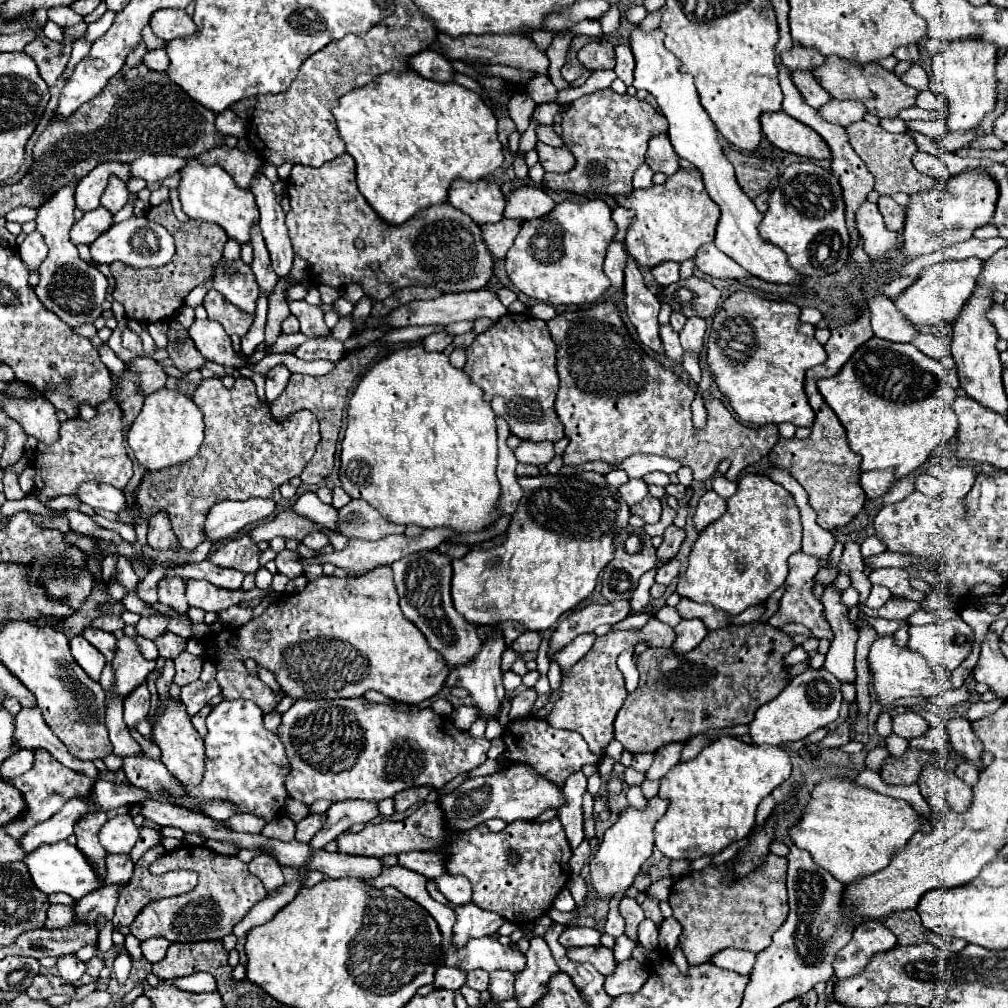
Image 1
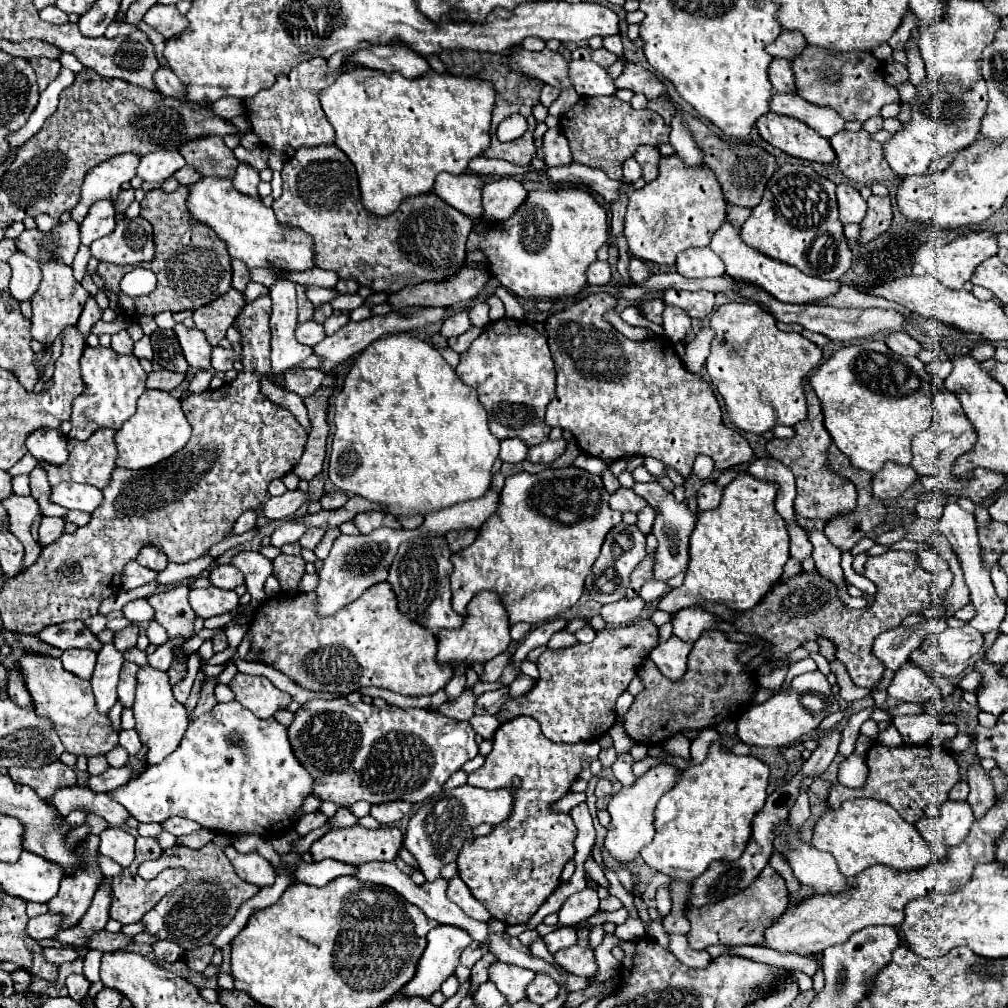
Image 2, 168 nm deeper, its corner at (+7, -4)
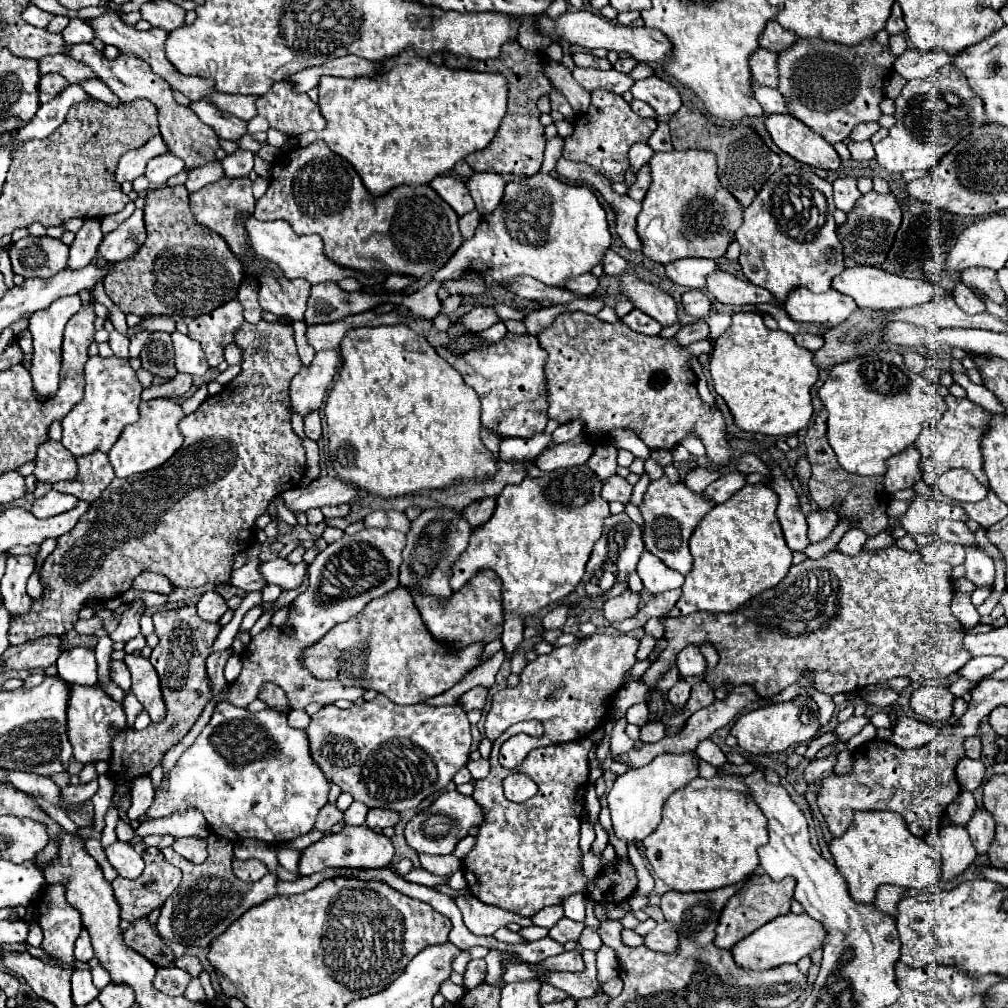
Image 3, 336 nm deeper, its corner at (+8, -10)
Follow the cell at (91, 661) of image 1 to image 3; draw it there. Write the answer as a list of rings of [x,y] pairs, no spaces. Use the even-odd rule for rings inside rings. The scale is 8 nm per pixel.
[[[73,648],[63,652],[57,660],[57,670],[59,676],[69,684],[97,684],[97,662],[93,656],[93,648]]]

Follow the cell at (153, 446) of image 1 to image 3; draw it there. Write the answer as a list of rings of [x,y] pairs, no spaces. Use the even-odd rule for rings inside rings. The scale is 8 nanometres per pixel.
[[[155,398],[149,402],[141,402],[139,412],[141,412],[139,422],[127,426],[123,430],[123,434],[119,436],[119,440],[115,442],[115,448],[109,452],[109,460],[111,460],[111,466],[117,474],[117,478],[127,478],[127,476],[161,466],[183,444],[183,436],[181,436],[177,424],[185,416],[185,412],[177,402],[171,402],[169,398]]]

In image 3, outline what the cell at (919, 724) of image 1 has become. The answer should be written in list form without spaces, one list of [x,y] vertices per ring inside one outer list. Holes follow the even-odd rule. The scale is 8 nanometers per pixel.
[[[899,716],[891,734],[891,744],[899,748],[919,748],[921,744],[931,742],[937,736],[937,728],[907,716]]]

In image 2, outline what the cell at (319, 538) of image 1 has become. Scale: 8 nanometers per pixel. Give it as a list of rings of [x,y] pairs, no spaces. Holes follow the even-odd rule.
[[[308,528],[308,530],[302,534],[302,538],[300,538],[298,542],[300,542],[302,548],[314,550],[314,548],[318,546],[318,542],[322,540],[322,536],[324,536],[324,532],[322,532],[320,528]]]

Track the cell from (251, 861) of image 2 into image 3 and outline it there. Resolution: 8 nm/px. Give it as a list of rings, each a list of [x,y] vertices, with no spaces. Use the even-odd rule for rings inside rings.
[[[233,860],[233,872],[239,880],[255,882],[263,878],[269,870],[261,860]]]

